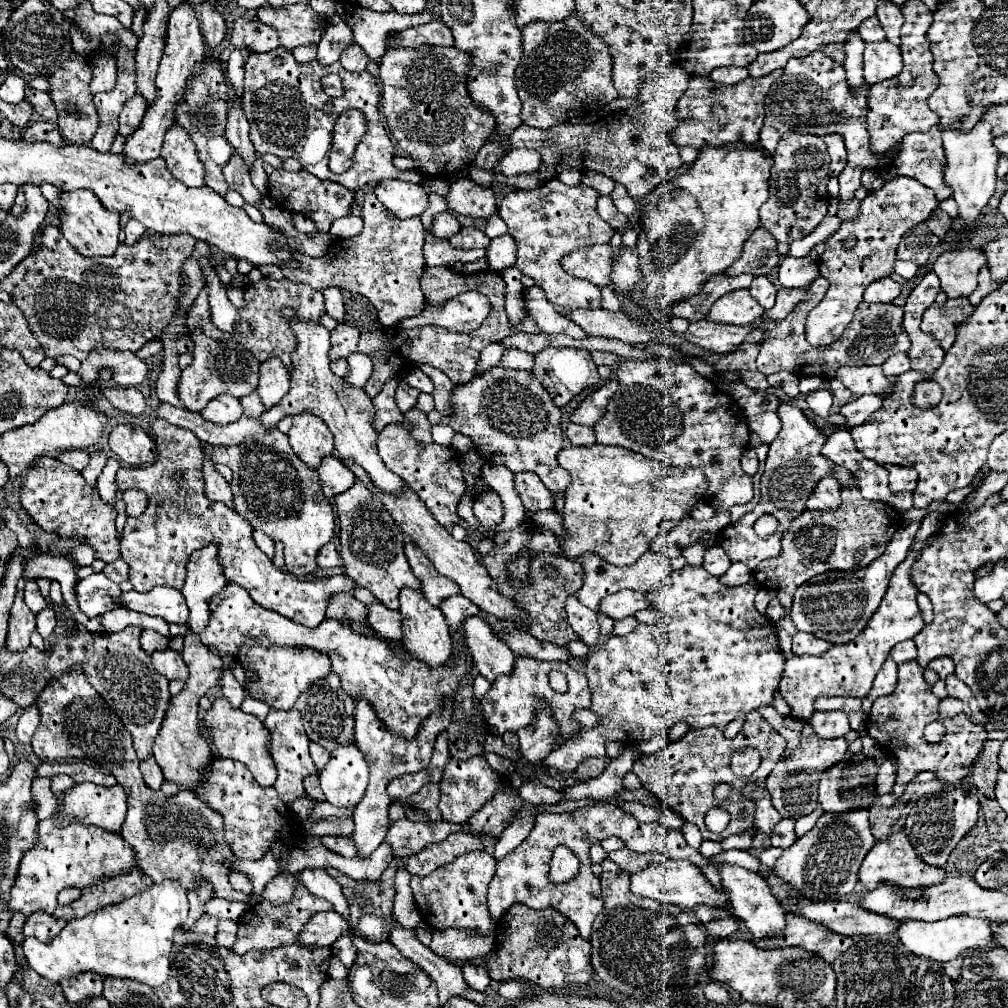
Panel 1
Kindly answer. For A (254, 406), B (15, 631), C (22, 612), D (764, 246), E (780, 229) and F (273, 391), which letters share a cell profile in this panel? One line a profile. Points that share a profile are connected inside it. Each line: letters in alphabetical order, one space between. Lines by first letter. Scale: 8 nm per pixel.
A
B C
D
E
F

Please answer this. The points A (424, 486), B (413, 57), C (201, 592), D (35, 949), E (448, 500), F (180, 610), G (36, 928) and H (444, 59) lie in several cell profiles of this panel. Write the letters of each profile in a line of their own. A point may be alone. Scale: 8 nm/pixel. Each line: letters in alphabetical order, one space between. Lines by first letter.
A E
B H
C
D
F
G

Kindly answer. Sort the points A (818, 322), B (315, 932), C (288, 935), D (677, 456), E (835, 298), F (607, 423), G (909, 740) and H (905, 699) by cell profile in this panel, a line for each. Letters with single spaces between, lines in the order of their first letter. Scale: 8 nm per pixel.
A E
B
C
D F
G H

